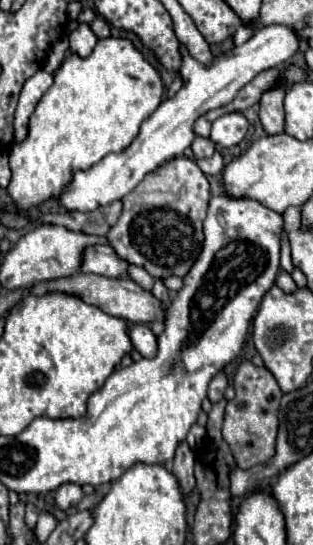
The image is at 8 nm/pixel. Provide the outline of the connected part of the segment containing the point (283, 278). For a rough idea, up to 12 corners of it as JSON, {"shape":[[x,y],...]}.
{"shape":[[285,271],[279,273],[277,287],[295,293],[295,281]]}

